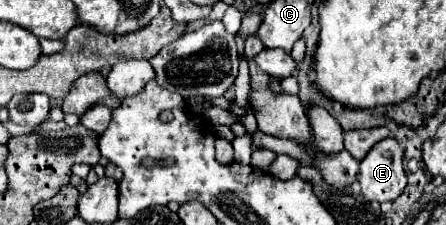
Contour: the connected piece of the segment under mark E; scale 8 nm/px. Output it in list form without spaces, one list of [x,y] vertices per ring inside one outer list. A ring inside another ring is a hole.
[[[394,138],[378,142],[360,162],[358,184],[368,201],[396,200],[406,186],[404,150]]]

